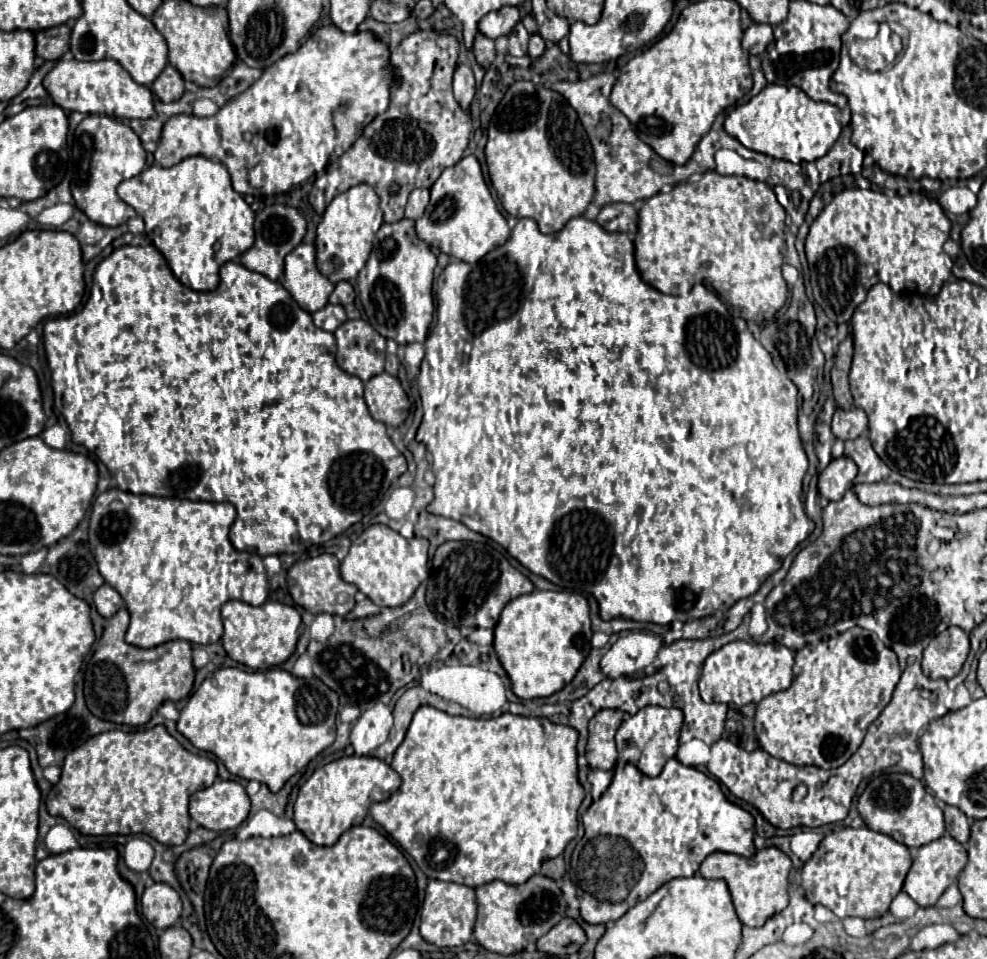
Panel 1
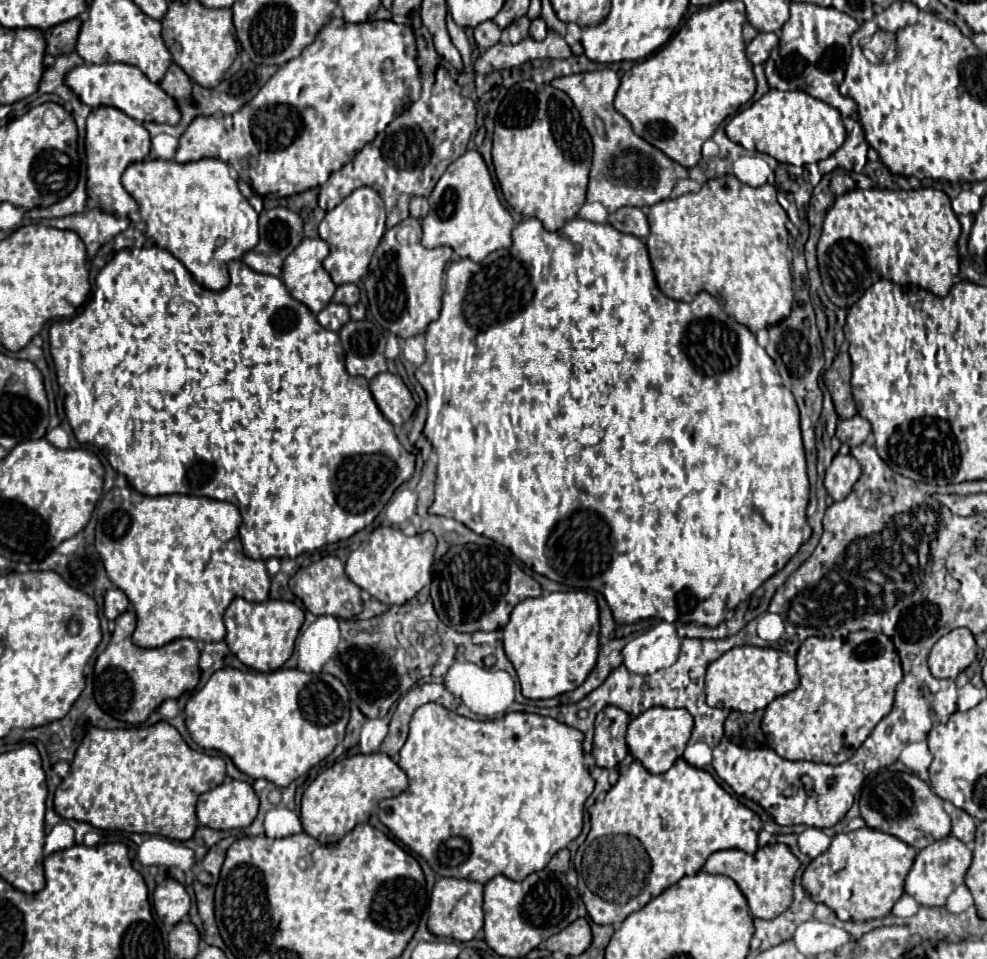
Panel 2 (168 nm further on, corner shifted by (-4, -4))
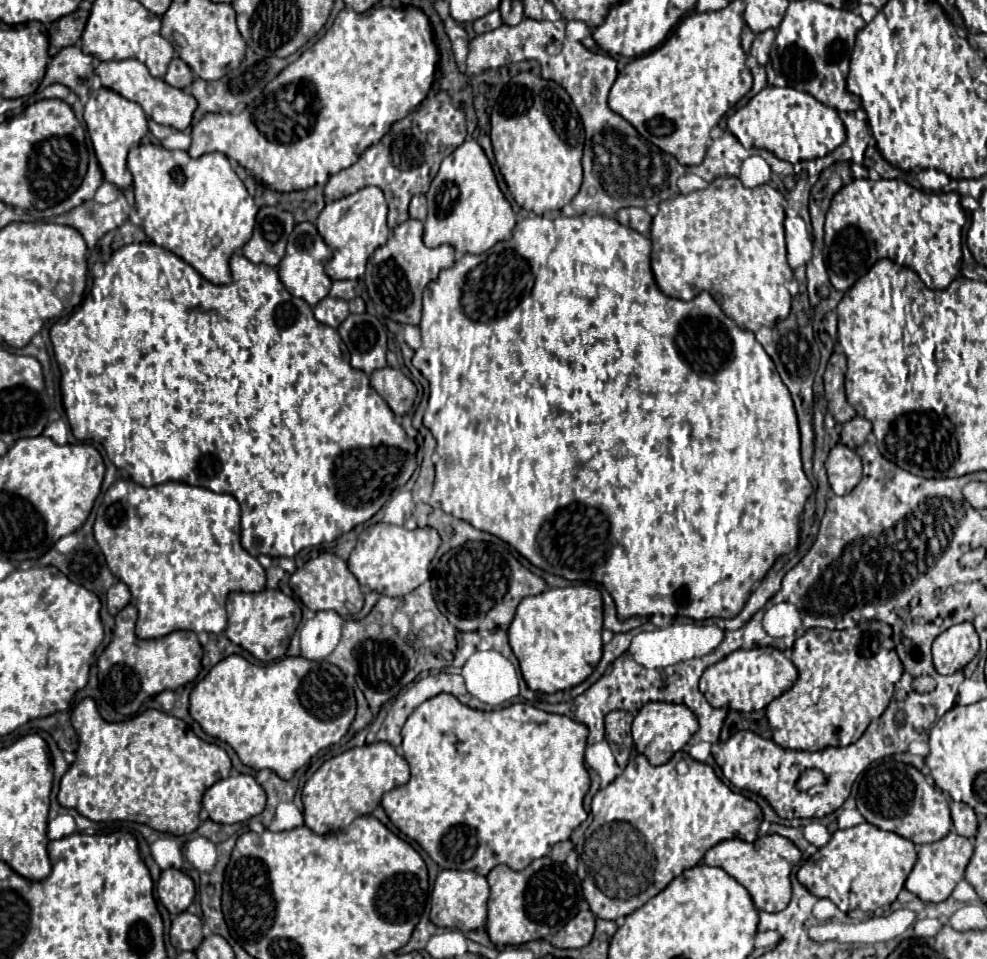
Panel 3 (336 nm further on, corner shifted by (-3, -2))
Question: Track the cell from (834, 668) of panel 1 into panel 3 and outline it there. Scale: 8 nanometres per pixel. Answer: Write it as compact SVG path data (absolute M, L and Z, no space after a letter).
M862 622L850 630L806 630L806 634L794 642L792 662L798 668L796 684L766 706L772 740L786 750L820 752L830 746L838 748L854 744L868 724L882 716L894 694L894 684L902 676L902 662L894 650L892 628L884 622Z

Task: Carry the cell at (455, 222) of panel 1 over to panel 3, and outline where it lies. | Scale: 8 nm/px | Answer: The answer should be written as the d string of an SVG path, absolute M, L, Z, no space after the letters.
M468 140L458 146L450 156L442 160L436 178L426 192L428 218L424 222L424 244L442 246L450 244L462 254L482 254L496 242L504 242L512 236L516 216L510 202L498 188L494 170L478 146L476 140Z

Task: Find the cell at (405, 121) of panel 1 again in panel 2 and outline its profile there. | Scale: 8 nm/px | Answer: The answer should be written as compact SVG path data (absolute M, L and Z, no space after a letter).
M437 68L437 78L435 72L423 70L421 98L411 104L409 110L397 116L349 164L331 174L331 178L320 187L319 207L329 211L339 202L343 202L343 198L347 198L353 190L361 186L371 186L381 194L385 202L387 228L393 228L401 220L409 218L409 200L413 196L429 196L433 186L449 166L447 160L439 160L433 154L433 148L449 138L455 144L453 156L459 158L467 150L467 142L475 130L475 116L475 104L461 96L457 82L449 76L445 68Z

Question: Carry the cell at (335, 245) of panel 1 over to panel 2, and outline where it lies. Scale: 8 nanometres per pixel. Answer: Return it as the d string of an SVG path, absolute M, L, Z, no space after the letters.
M361 186L353 190L339 206L329 210L319 224L319 236L329 244L329 256L323 260L325 270L329 272L331 280L339 284L359 282L369 268L369 260L379 246L385 234L385 204L381 196L369 188Z

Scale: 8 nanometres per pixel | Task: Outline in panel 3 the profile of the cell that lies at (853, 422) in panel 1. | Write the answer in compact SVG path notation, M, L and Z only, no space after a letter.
M854 416L852 420L848 420L846 424L842 424L842 432L840 432L840 442L846 444L848 448L858 448L860 444L866 442L866 436L872 432L872 424L862 418L862 416Z

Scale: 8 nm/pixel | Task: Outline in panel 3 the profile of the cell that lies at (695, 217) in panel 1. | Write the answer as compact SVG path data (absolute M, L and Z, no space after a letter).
M734 176L716 178L704 190L678 194L676 198L660 202L658 214L652 218L652 272L660 290L670 298L692 300L702 290L720 300L720 308L740 328L758 332L762 326L774 326L791 311L792 296L786 282L792 280L792 268L786 262L784 244L784 196L770 184L746 188Z

